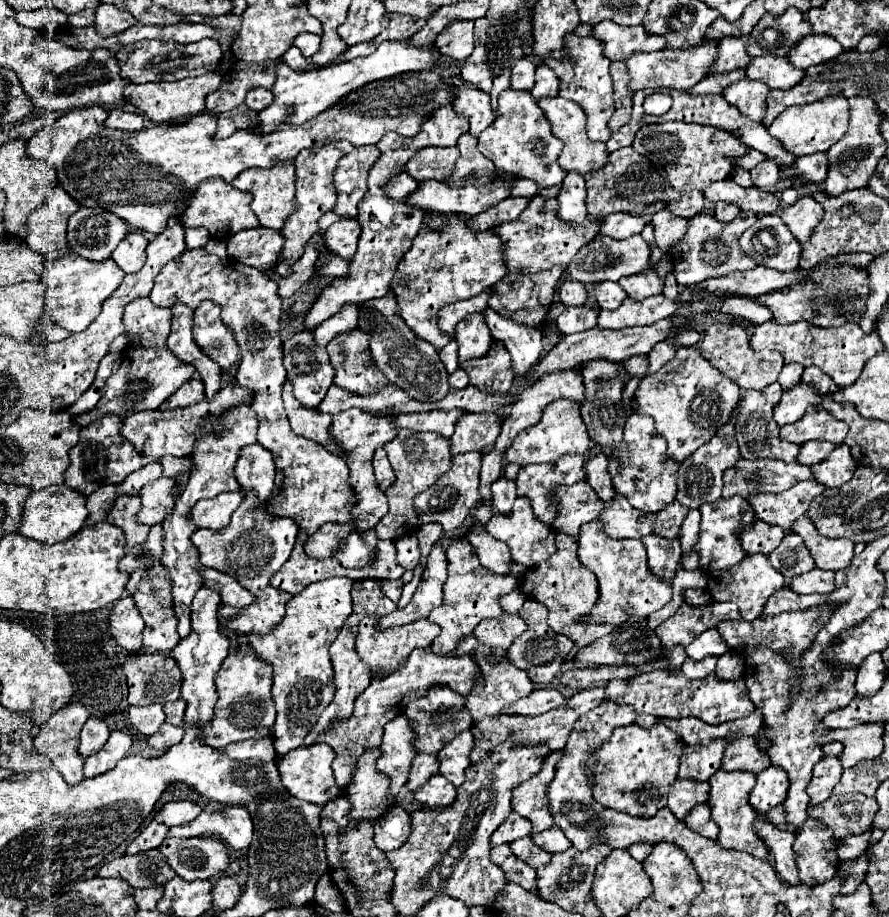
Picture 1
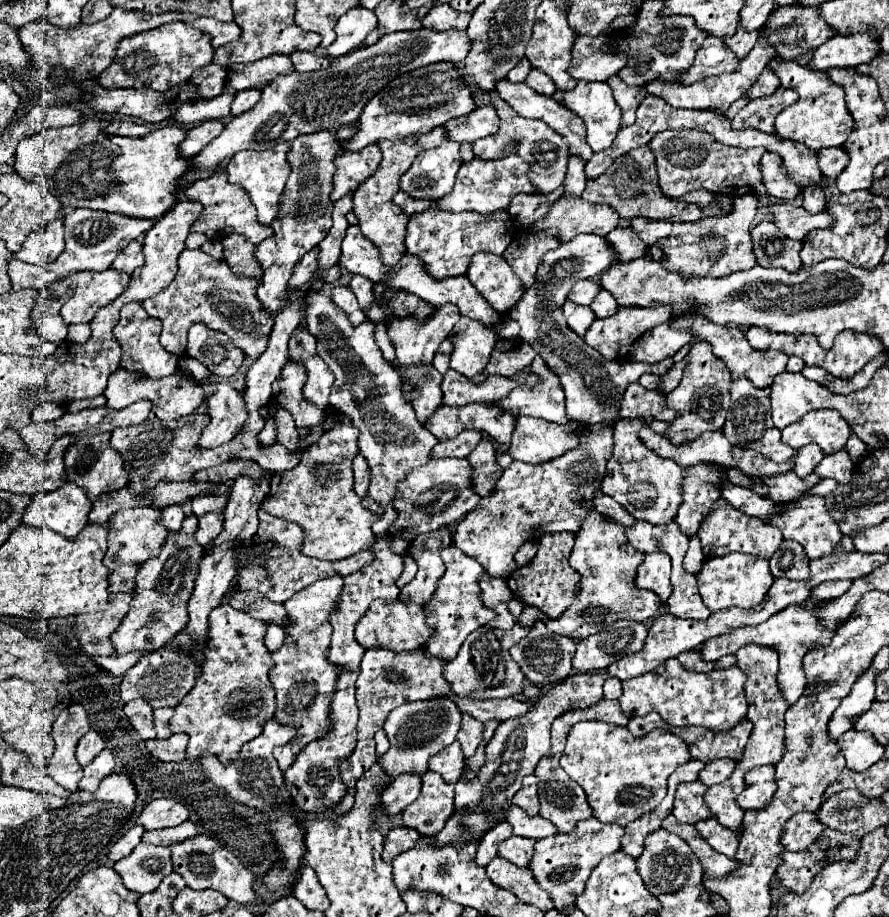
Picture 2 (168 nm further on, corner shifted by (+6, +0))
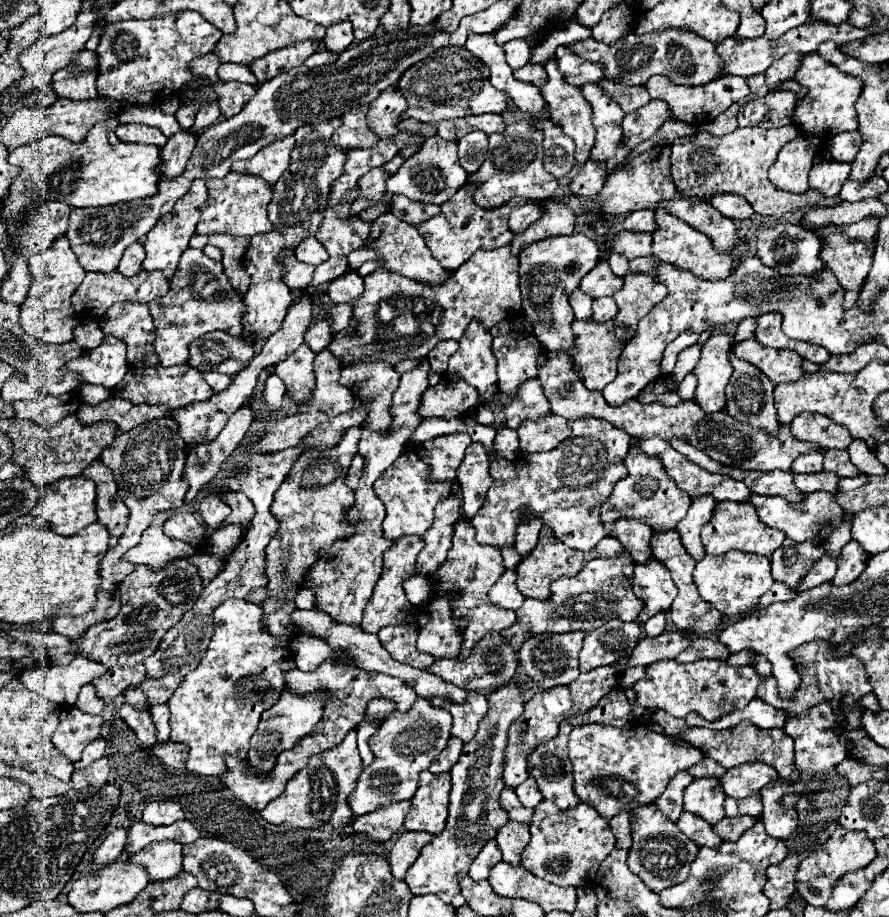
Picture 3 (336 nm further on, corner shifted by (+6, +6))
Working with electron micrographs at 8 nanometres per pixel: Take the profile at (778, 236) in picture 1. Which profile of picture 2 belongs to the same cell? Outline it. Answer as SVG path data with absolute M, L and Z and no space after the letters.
M760 222L752 228L752 246L760 266L780 266L788 272L796 272L802 266L798 256L802 244L796 240L788 240L772 222Z

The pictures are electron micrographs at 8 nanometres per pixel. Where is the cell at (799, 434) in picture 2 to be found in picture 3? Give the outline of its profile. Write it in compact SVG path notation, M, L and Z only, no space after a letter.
M804 412L796 420L792 420L790 426L792 426L792 434L796 434L796 438L816 442L824 448L846 450L852 442L850 434L848 434L848 430L844 430L844 426L832 422L828 416L822 416L822 414Z

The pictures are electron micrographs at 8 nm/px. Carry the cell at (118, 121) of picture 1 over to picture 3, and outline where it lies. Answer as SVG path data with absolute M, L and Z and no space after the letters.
M122 124L116 130L116 134L122 142L154 144L158 148L162 148L168 142L168 138L158 128L152 128L152 126L146 126L146 124Z

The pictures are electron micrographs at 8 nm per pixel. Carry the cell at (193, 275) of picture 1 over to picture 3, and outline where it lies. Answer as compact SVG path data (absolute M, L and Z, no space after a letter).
M188 248L182 254L178 268L170 280L170 292L164 298L150 302L148 306L156 326L154 350L162 366L184 364L190 342L212 330L224 330L232 336L242 338L240 322L242 322L244 302L236 294L236 290L232 290L222 270L222 264L208 258L202 250Z

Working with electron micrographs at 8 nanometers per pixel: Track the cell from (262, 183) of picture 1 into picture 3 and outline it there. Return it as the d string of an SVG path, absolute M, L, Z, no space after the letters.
M288 136L280 142L272 142L272 146L260 150L260 154L256 154L248 160L234 162L232 170L244 172L244 174L256 174L256 176L264 178L268 184L276 184L276 180L290 166L292 148L294 148L294 136Z

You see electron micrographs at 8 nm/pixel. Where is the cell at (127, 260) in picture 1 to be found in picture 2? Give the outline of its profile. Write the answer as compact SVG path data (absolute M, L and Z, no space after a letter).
M132 240L118 256L116 260L112 262L112 268L120 270L120 272L126 272L126 274L132 274L134 268L142 266L144 264L144 256L142 256L142 244Z

